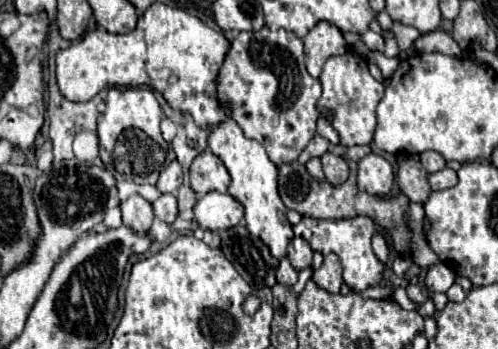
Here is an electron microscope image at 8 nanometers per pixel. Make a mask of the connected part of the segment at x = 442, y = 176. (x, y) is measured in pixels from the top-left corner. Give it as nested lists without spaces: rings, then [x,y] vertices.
[[[448,167],[442,169],[442,171],[438,171],[438,173],[432,173],[432,175],[428,177],[432,191],[440,191],[440,189],[454,187],[454,185],[456,185],[456,179],[458,179],[456,171],[454,171],[454,169],[448,169]]]

